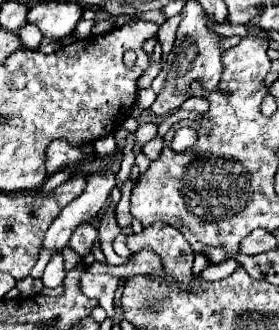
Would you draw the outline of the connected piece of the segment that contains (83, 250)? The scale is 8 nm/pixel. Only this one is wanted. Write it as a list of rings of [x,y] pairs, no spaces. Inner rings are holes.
[[[91,223],[79,225],[77,231],[73,233],[71,241],[69,241],[69,247],[75,249],[75,253],[79,253],[83,257],[89,255],[95,245],[99,245],[99,235],[97,235],[97,229]]]

